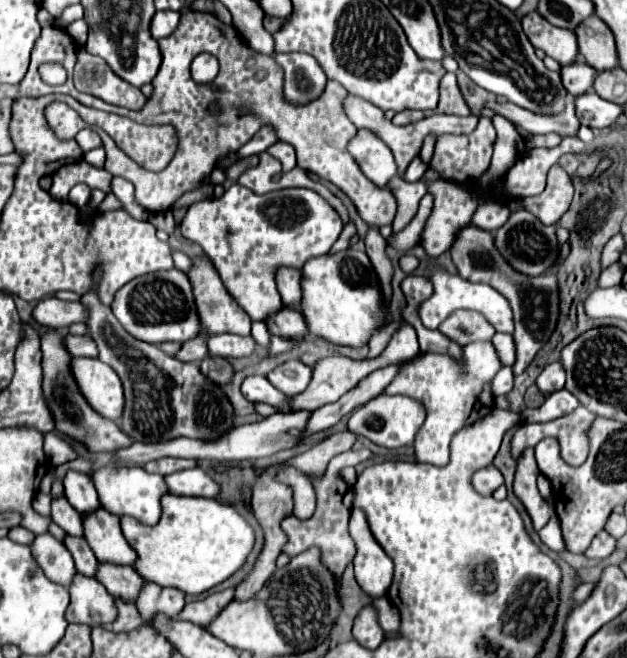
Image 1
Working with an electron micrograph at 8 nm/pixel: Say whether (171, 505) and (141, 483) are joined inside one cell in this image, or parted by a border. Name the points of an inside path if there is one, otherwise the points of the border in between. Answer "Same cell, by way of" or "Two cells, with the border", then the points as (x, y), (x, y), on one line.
Two cells, with the border (119, 517), (128, 515), (129, 517), (137, 518), (142, 524), (154, 526), (154, 524), (160, 521), (162, 513), (160, 498), (165, 493), (168, 493)

